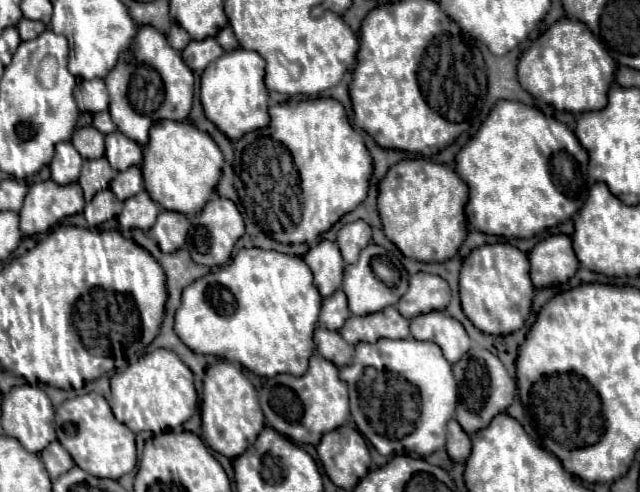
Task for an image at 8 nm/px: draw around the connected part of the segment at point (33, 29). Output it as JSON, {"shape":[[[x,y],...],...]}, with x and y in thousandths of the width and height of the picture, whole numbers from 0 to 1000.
{"shape":[[[36,37],[30,49],[27,49],[27,61],[30,61],[30,73],[33,81],[48,81],[48,77],[58,77],[73,53],[67,45],[55,45],[55,41],[42,41]]]}

